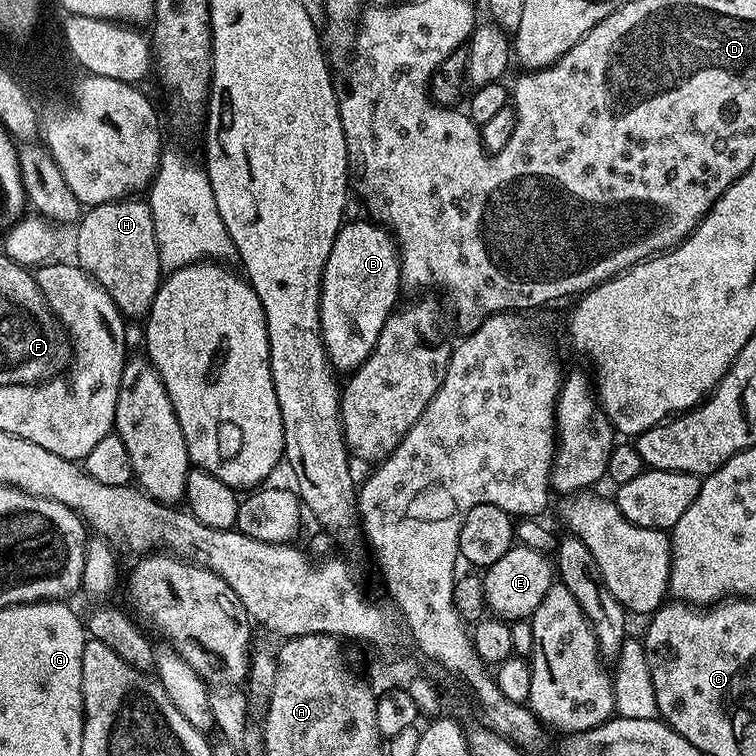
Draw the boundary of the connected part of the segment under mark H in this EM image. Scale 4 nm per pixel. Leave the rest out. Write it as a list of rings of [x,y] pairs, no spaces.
[[[125,198],[109,204],[89,207],[81,215],[74,231],[76,231],[75,263],[102,285],[106,294],[110,294],[110,298],[118,306],[121,314],[128,318],[131,316],[147,317],[148,308],[152,305],[154,294],[158,294],[162,279],[158,247],[154,238],[154,221],[151,218],[151,208],[147,199]]]

